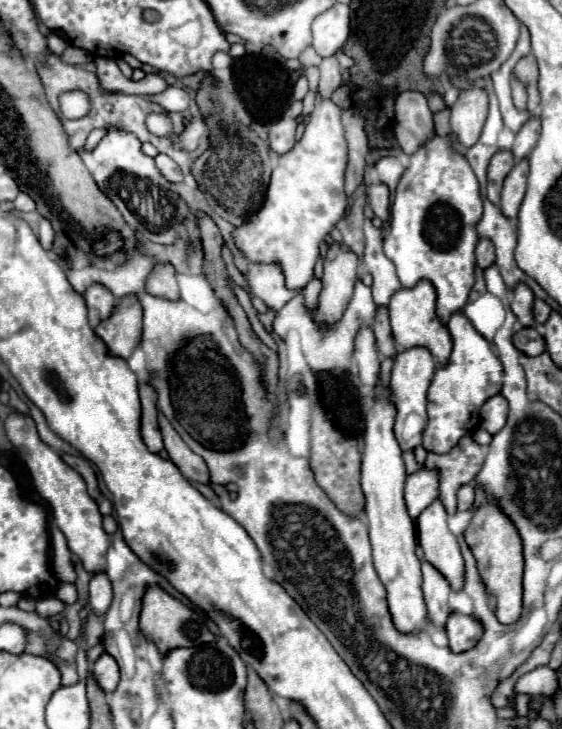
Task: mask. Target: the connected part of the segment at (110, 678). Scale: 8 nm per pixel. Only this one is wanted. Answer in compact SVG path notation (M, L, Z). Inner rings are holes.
M104 652L104 654L94 662L94 666L92 666L90 672L94 674L98 686L100 686L104 692L116 690L118 680L120 680L120 670L118 670L116 660L114 660L110 654Z

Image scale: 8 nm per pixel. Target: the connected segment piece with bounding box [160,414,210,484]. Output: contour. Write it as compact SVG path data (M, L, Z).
M160 414L160 430L162 430L162 436L164 436L164 446L168 450L168 456L180 468L180 472L192 482L210 484L210 472L208 472L204 458L194 454L184 444L184 440L178 436L178 432L172 428L172 424L162 414Z

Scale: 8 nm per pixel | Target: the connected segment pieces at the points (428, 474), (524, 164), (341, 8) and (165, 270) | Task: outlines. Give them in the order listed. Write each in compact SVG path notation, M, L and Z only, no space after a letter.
M420 468L414 474L408 476L406 488L404 488L404 498L408 506L408 514L412 518L418 518L420 512L432 504L432 500L438 498L438 470L428 470Z
M524 158L524 160L516 162L512 172L504 180L500 210L504 212L506 218L516 218L524 192L526 192L526 178L528 178L528 160Z
M334 4L314 20L312 34L312 46L320 56L336 54L350 34L350 8L346 4Z
M162 264L158 272L150 272L146 278L146 292L152 296L180 296L176 272L172 264Z

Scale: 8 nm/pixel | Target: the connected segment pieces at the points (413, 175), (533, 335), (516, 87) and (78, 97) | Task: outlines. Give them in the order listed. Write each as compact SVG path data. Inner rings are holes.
M434 132L432 138L428 138L428 142L424 142L410 156L410 166L404 170L404 176L396 186L394 202L390 208L390 228L384 240L384 254L394 262L402 286L412 288L422 278L434 284L438 294L438 316L442 322L448 322L452 312L464 308L468 294L472 290L474 266L476 266L474 248L478 242L478 234L474 226L480 220L480 216L482 216L482 198L478 192L478 180L470 164L460 154L456 136L454 134L440 136ZM432 220L446 220L446 224L440 226L440 222L432 222Z
M532 326L520 328L514 334L514 346L528 356L540 356L544 352L544 338Z
M512 78L512 98L518 108L526 108L526 86L518 78Z
M82 90L62 92L58 96L58 102L60 102L60 116L68 118L68 120L82 118L90 112L90 98Z

